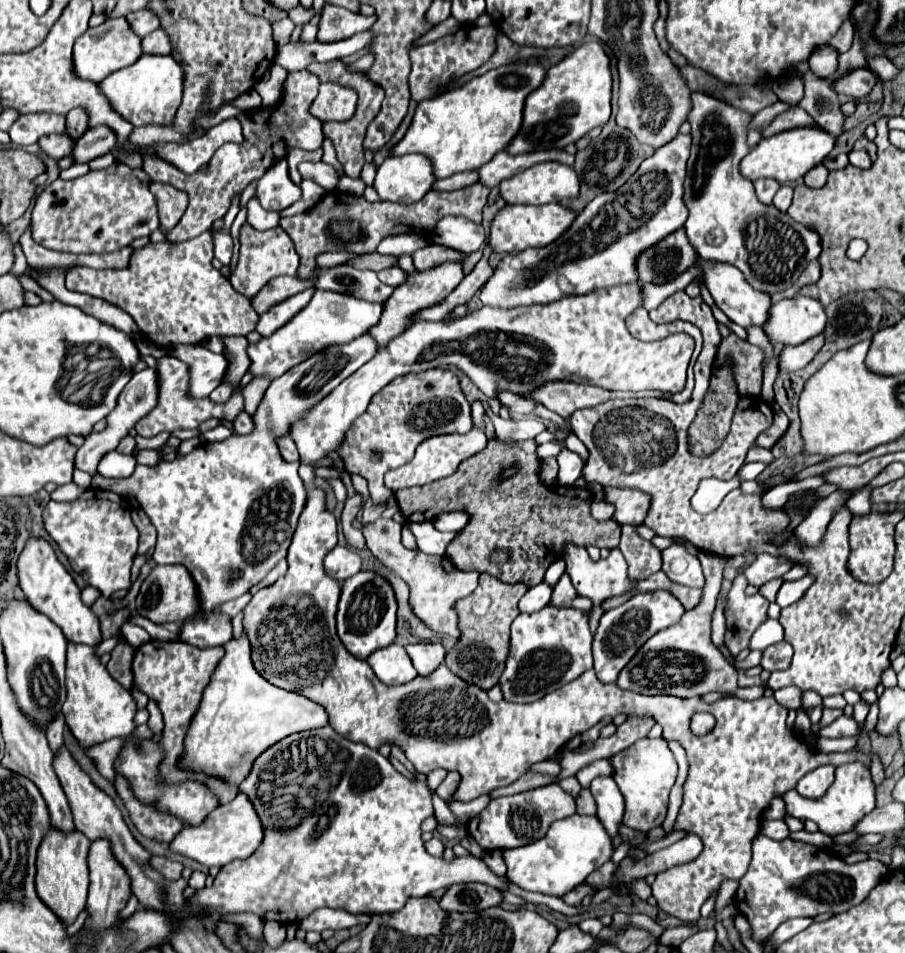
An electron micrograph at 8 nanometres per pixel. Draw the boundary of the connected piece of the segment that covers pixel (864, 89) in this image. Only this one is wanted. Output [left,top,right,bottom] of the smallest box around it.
[832,67,878,99]

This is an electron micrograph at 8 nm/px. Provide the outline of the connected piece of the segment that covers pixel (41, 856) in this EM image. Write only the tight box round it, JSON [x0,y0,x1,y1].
[36,827,90,923]

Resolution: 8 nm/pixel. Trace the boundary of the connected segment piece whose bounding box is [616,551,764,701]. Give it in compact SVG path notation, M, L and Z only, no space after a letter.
M700 551L698 559L706 575L706 585L700 605L686 611L674 627L668 627L656 633L654 637L650 637L632 657L632 661L620 671L616 683L620 689L636 691L640 695L674 695L680 699L690 699L714 691L730 693L746 701L758 699L762 697L764 689L738 687L736 669L724 659L724 655L720 655L718 647L710 639L710 617L716 607L716 595L722 585L722 573L727 559L706 551Z

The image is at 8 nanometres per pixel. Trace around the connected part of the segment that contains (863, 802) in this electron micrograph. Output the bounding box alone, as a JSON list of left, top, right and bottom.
[784,761,876,835]

